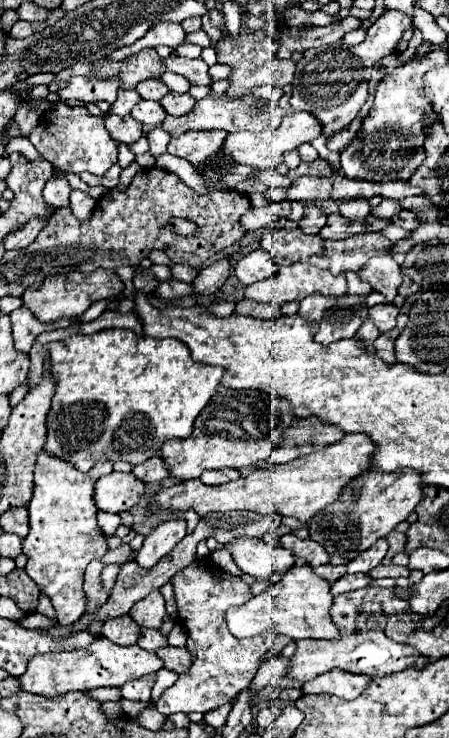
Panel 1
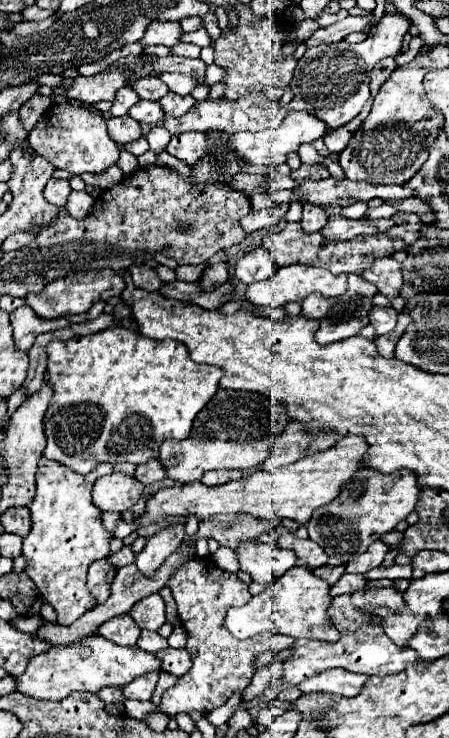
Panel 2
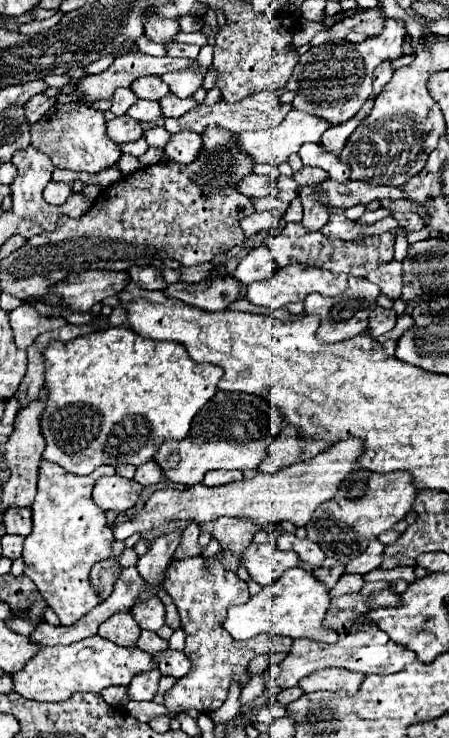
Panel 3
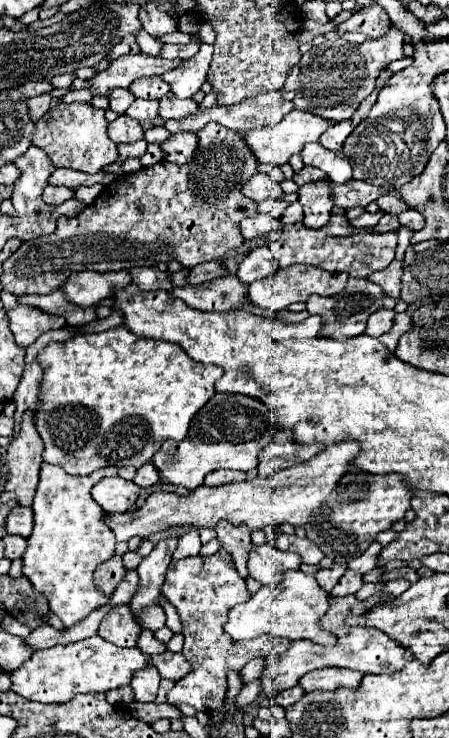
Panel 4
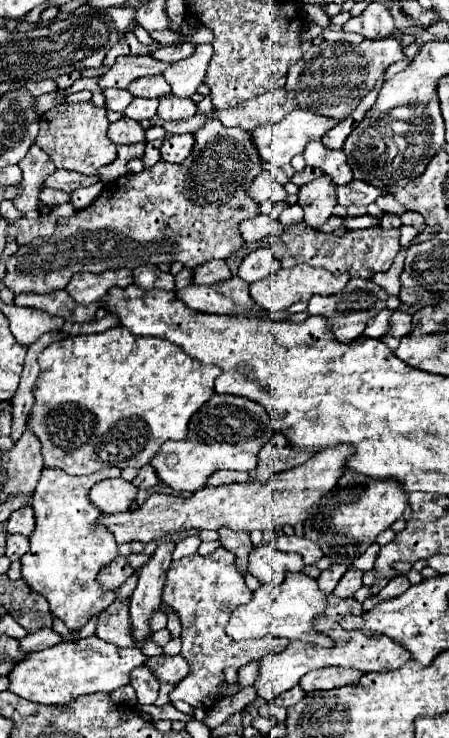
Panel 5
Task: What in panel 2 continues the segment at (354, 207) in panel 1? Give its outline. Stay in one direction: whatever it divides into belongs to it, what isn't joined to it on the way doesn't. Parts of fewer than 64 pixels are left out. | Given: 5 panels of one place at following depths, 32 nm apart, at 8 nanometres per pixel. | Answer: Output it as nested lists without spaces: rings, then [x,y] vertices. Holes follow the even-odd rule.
[[[354,202],[354,204],[346,206],[346,208],[342,208],[342,216],[358,220],[358,218],[362,218],[366,214],[366,210],[368,210],[368,206],[364,202]]]

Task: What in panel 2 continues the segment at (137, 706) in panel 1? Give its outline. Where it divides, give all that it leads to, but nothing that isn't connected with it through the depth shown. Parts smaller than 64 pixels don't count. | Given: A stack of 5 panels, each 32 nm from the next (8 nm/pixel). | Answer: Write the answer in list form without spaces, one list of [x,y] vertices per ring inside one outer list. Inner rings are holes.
[[[126,700],[124,702],[124,710],[126,710],[126,714],[128,716],[132,716],[132,718],[138,718],[138,720],[142,720],[142,718],[146,718],[146,714],[152,714],[152,712],[160,712],[160,708],[154,704],[154,702],[134,702],[134,700]]]

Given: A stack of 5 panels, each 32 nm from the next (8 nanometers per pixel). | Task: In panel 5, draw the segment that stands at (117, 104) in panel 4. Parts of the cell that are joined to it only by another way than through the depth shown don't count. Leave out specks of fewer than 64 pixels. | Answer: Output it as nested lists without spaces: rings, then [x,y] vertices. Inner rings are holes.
[[[106,88],[102,92],[104,100],[106,100],[106,108],[108,110],[116,110],[116,112],[124,112],[124,108],[132,102],[132,94],[128,90],[118,90],[118,88]]]

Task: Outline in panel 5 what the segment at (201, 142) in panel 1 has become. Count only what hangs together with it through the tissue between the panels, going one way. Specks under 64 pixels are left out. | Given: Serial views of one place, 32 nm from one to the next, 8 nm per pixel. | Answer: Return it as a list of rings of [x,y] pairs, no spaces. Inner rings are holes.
[[[188,134],[166,138],[164,144],[162,144],[162,148],[160,148],[162,162],[170,162],[170,164],[184,162],[184,158],[192,150],[192,144],[194,144],[194,136],[188,136]]]

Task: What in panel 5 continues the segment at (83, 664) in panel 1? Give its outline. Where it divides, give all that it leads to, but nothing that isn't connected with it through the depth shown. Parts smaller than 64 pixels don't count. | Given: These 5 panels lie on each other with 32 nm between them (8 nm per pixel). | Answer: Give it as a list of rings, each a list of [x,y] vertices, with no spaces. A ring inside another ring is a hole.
[[[98,636],[82,638],[76,642],[60,642],[40,652],[32,652],[8,674],[8,690],[24,700],[36,704],[64,706],[74,702],[78,696],[112,692],[130,682],[130,672],[144,666],[146,656],[138,648],[118,648],[116,644],[104,642]]]

